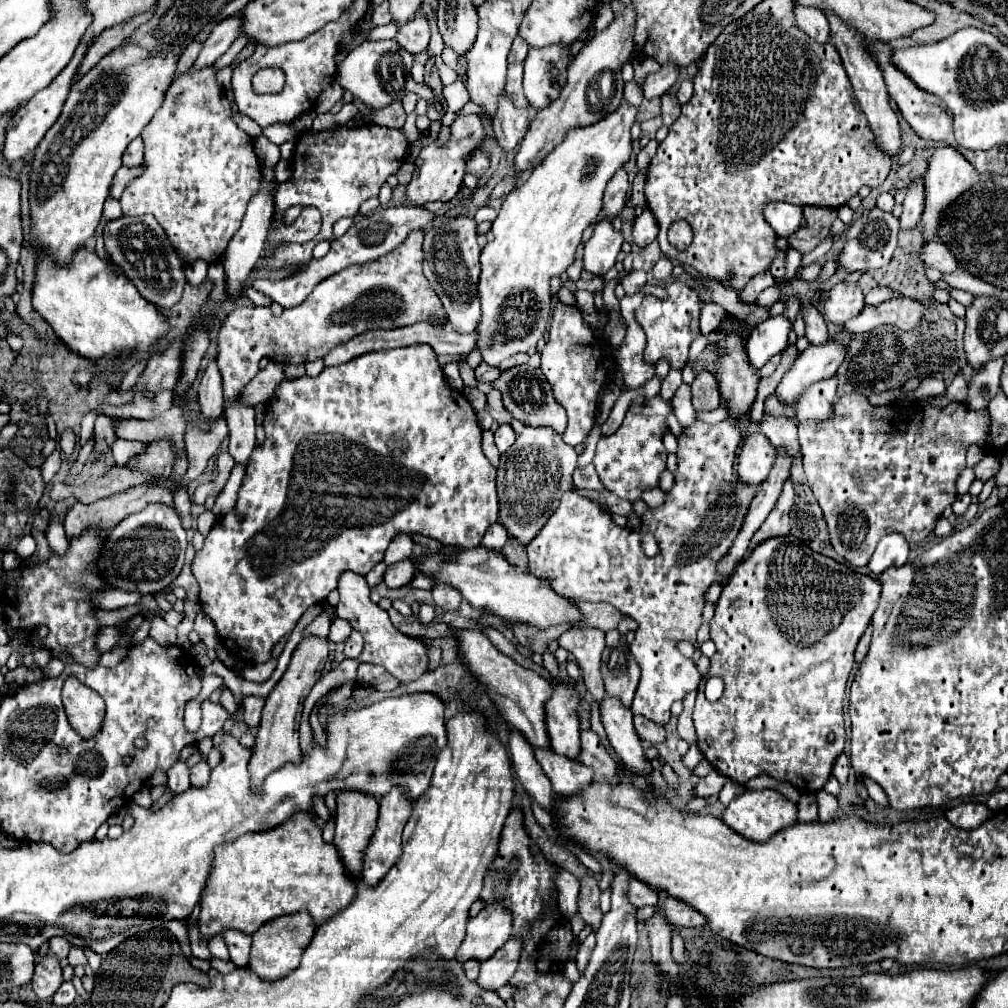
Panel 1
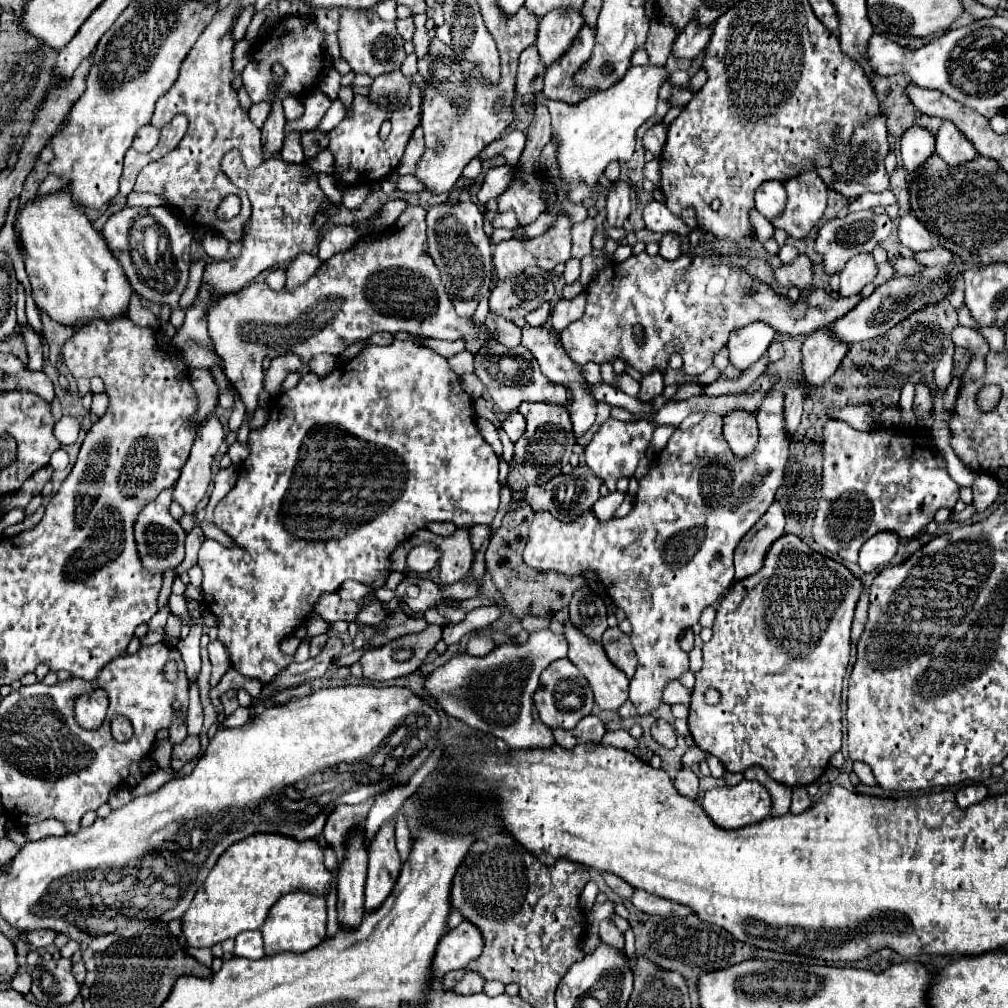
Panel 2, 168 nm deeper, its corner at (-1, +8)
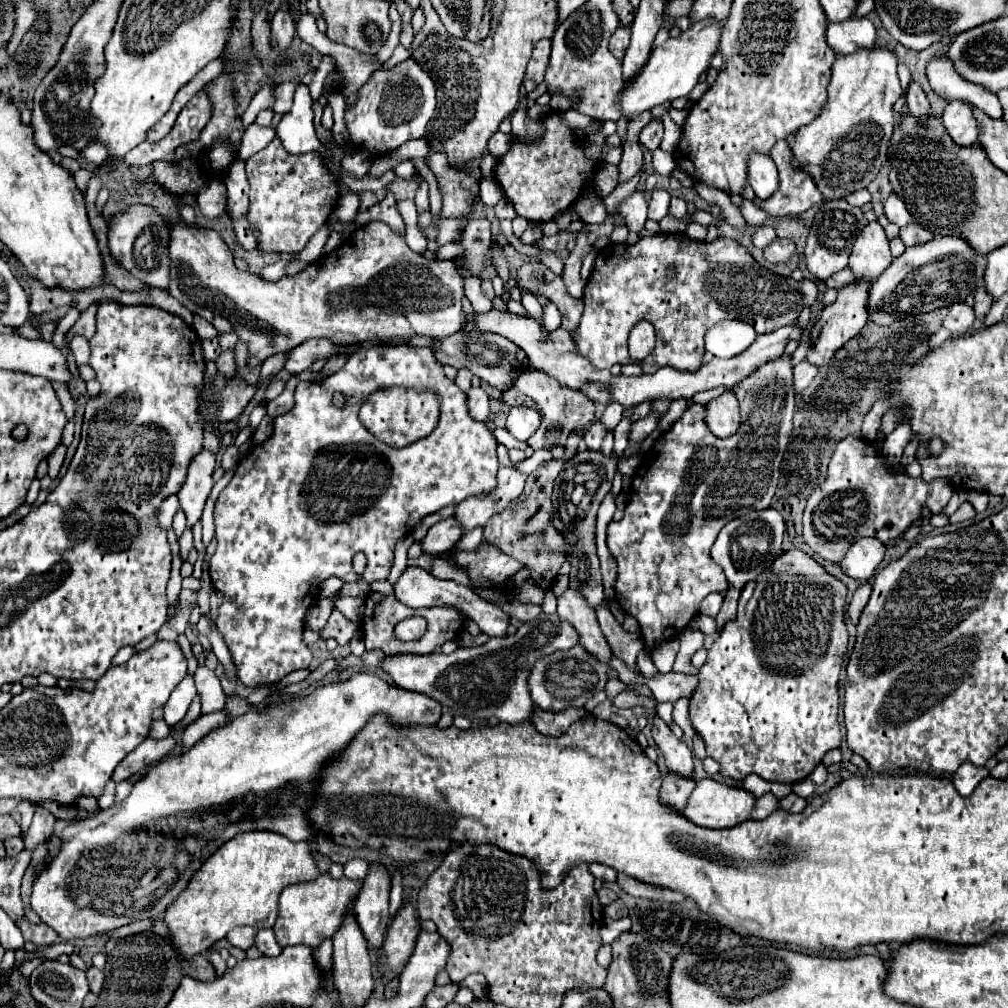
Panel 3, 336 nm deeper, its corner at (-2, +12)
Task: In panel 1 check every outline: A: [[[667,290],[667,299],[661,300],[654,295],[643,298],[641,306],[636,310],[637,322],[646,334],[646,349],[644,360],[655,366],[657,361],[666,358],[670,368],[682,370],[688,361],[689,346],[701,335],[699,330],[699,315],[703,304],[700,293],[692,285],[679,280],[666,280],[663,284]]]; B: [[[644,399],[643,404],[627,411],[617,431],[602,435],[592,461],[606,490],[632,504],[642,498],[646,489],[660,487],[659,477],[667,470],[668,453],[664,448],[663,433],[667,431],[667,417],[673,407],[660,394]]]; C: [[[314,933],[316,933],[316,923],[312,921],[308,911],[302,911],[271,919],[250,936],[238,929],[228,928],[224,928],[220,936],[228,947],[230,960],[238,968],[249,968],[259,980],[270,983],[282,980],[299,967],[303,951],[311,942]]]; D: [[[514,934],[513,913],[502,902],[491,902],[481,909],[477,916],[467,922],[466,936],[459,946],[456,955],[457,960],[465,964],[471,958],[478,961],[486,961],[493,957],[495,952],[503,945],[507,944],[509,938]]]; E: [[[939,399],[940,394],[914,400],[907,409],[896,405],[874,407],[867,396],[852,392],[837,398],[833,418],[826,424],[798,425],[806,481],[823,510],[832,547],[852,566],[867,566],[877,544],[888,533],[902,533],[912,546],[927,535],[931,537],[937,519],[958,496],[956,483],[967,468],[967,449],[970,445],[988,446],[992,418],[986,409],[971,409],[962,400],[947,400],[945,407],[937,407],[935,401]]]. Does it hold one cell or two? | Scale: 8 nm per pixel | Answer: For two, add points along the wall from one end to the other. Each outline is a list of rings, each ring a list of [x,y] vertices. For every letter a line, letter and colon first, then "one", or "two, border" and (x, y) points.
A: one
B: one
C: two, border (250, 936), (251, 944), (246, 967)
D: one
E: one

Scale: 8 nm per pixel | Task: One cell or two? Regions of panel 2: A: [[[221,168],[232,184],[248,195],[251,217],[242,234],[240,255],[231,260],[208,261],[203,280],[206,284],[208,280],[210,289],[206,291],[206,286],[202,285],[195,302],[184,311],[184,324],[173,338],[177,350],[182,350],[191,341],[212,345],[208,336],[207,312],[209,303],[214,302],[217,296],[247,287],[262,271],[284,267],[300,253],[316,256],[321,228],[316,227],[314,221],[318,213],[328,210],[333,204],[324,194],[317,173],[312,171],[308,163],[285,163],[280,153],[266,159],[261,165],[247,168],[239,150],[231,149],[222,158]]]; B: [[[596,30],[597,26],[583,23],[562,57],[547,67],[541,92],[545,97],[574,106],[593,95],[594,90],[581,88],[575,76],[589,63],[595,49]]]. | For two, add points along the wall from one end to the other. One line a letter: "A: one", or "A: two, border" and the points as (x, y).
A: one
B: one

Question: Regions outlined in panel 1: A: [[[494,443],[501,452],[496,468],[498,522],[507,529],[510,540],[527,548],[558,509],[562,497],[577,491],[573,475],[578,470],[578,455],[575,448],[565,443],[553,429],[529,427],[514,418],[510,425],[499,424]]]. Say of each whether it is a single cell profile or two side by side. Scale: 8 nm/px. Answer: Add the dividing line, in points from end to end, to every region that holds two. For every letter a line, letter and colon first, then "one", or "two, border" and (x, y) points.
A: two, border (509, 426), (514, 430), (515, 438), (502, 454)

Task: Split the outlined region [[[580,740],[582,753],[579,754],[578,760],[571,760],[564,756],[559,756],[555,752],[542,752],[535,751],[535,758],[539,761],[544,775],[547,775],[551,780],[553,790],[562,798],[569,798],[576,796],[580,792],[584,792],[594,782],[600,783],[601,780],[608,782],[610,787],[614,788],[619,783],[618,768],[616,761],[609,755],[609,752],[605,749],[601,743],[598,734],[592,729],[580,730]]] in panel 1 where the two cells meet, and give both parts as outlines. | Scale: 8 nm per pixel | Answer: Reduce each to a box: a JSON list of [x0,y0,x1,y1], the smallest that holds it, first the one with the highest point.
[[578,729,619,788],[535,751,593,798]]

